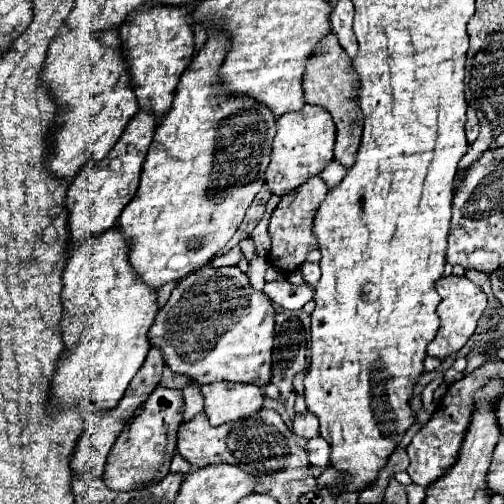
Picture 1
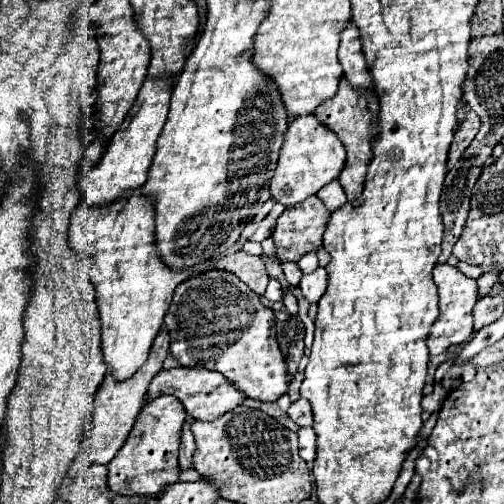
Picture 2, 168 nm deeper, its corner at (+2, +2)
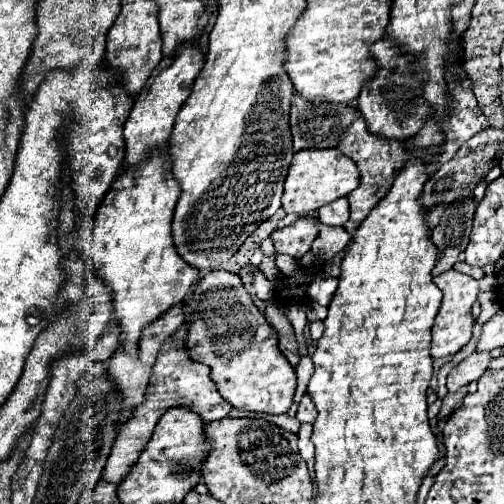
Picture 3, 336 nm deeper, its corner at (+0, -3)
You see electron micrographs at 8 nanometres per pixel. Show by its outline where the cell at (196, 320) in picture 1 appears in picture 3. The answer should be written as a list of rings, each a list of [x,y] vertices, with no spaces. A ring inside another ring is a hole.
[[[224,270],[200,278],[192,298],[182,302],[188,320],[186,352],[194,362],[212,368],[210,378],[218,384],[224,400],[238,410],[284,414],[296,390],[296,374],[278,348],[278,334],[254,306],[240,276]]]

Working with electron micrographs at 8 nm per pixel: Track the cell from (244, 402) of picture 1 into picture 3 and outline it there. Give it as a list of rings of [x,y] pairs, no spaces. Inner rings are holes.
[[[172,338],[172,342],[168,342],[164,352],[160,352],[160,358],[154,364],[148,392],[146,392],[144,402],[140,404],[140,410],[136,410],[136,414],[132,414],[132,418],[128,418],[128,426],[124,426],[124,430],[120,430],[120,434],[112,446],[112,452],[108,456],[108,462],[106,462],[106,468],[102,474],[108,482],[118,484],[124,478],[124,474],[132,468],[134,460],[140,456],[140,452],[148,444],[158,418],[162,416],[162,412],[166,408],[172,408],[172,406],[184,406],[184,408],[196,412],[204,422],[226,418],[228,412],[232,410],[232,404],[228,404],[220,396],[216,384],[210,380],[208,366],[204,366],[200,362],[192,362],[184,350],[184,344],[178,342],[176,338]]]

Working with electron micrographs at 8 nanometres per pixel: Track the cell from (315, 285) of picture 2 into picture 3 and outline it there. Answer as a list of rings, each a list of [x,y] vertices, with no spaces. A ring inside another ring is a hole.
[[[316,274],[316,278],[308,284],[308,298],[312,302],[318,302],[322,306],[328,306],[332,300],[332,294],[336,292],[338,280],[326,274]]]

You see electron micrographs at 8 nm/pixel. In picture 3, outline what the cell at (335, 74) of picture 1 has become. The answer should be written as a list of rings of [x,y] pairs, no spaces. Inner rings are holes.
[[[358,110],[354,114],[354,122],[348,126],[348,130],[338,140],[338,148],[342,154],[346,154],[348,158],[352,158],[356,162],[358,172],[360,172],[360,186],[346,196],[350,202],[350,220],[344,224],[344,228],[348,232],[354,232],[356,226],[368,216],[372,206],[388,192],[394,172],[400,170],[400,164],[404,162],[404,148],[402,148],[400,140],[372,134],[366,126],[366,120],[360,116]]]

